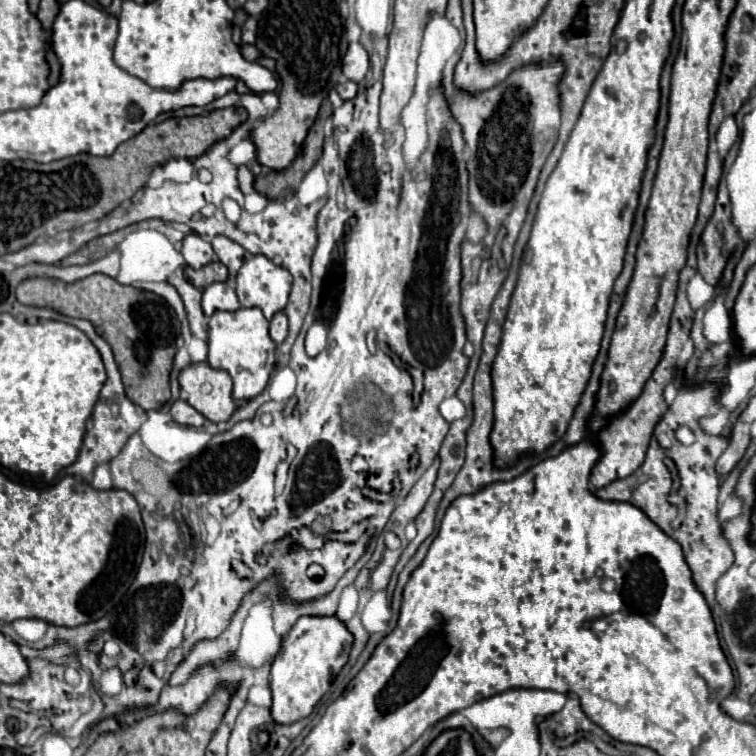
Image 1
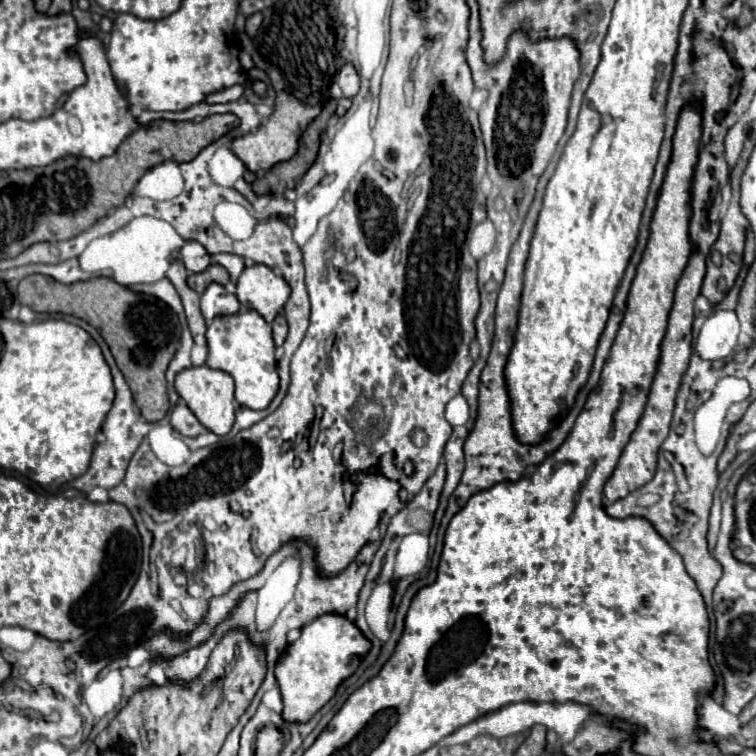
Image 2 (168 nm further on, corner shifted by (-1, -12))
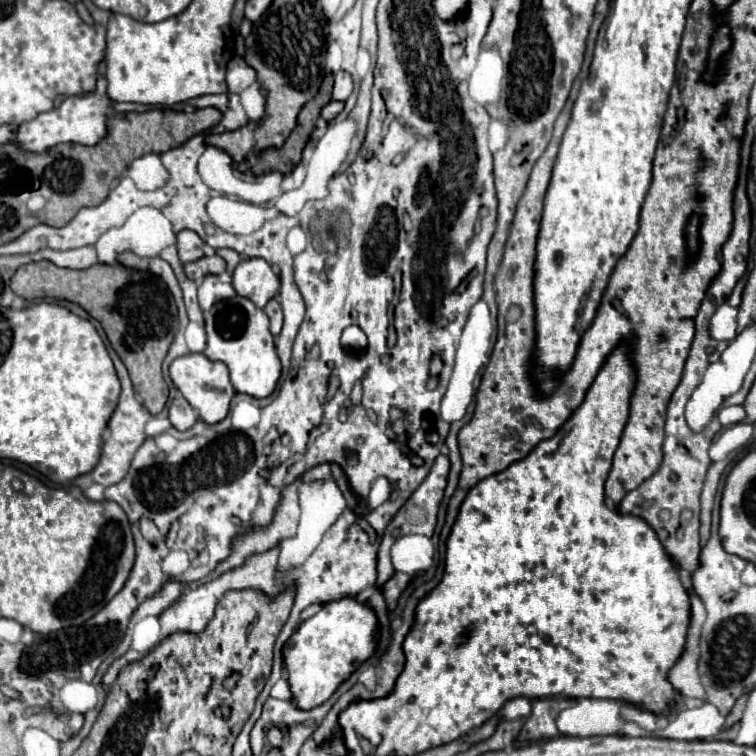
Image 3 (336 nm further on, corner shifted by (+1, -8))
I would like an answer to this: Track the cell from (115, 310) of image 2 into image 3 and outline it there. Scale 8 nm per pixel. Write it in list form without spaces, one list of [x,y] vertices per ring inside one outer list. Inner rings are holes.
[[[49,260],[25,264],[17,268],[11,280],[11,290],[25,298],[65,298],[85,308],[101,322],[113,350],[129,370],[135,392],[151,414],[159,414],[167,404],[169,388],[161,374],[161,362],[177,334],[177,306],[165,282],[149,272],[133,272],[121,264],[95,264],[87,270],[57,268]]]

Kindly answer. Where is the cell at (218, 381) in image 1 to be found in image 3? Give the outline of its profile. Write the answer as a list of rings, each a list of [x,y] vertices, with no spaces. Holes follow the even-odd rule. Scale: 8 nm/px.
[[[187,354],[171,362],[169,376],[173,384],[181,390],[181,394],[187,398],[187,402],[197,410],[203,422],[217,424],[227,416],[229,402],[235,396],[235,390],[229,382],[229,370],[223,362],[213,362],[205,354]]]

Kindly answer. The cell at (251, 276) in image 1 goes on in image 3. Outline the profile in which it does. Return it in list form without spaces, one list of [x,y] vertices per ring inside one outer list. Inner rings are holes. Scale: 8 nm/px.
[[[263,258],[243,260],[233,272],[235,292],[249,298],[259,308],[263,308],[279,292],[279,284],[277,274]]]

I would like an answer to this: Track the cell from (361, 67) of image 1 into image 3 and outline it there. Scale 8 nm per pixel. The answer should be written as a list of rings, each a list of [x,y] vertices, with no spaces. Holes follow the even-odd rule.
[[[337,72],[335,74],[335,86],[333,86],[333,100],[345,102],[353,92],[353,80],[347,72]]]

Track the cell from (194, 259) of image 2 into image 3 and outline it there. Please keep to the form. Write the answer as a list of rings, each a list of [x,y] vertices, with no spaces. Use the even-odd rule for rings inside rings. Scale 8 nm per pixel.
[[[181,230],[177,234],[177,250],[183,264],[199,260],[203,256],[203,240],[193,230]]]

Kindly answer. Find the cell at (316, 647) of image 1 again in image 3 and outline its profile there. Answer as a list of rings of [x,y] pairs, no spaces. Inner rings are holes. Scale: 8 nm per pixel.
[[[351,596],[325,604],[315,616],[305,620],[283,648],[289,686],[299,708],[311,710],[327,702],[333,692],[357,670],[377,646],[377,616],[367,602],[357,602]]]

